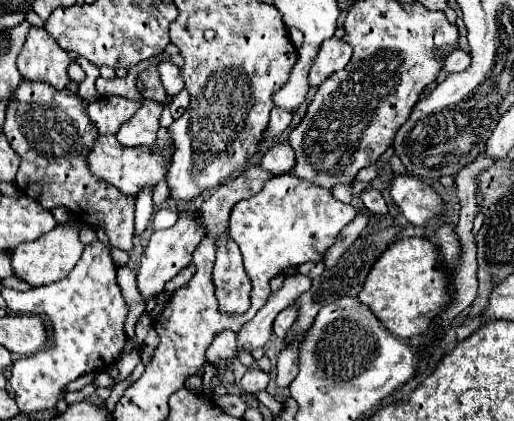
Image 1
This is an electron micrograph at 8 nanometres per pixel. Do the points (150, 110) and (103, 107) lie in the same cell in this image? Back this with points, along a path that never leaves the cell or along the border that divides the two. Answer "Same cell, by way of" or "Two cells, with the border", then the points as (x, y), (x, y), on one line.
Two cells, with the border (116, 135), (121, 126), (128, 122), (133, 117), (133, 114), (139, 110), (141, 103)

